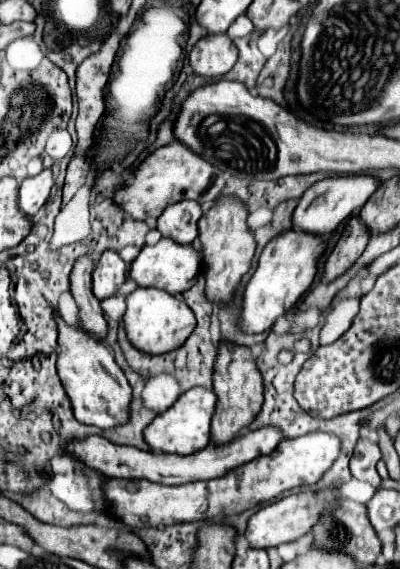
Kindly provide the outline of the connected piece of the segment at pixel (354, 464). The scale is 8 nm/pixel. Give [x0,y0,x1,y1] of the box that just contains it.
[350,439,382,489]

